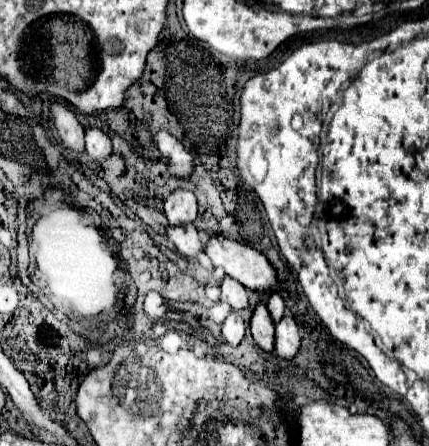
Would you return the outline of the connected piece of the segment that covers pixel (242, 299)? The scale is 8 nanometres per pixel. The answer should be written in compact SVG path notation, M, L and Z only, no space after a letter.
M225 275L219 287L221 287L221 301L223 301L223 303L229 303L235 311L245 309L245 307L249 305L247 289L245 289L241 283L237 283L233 277Z

